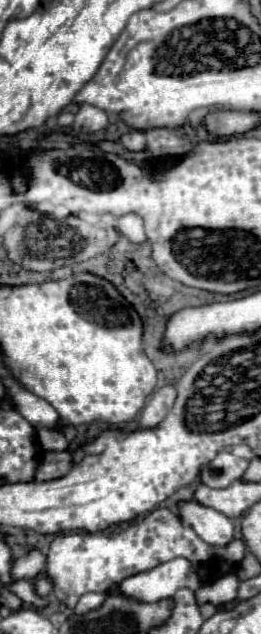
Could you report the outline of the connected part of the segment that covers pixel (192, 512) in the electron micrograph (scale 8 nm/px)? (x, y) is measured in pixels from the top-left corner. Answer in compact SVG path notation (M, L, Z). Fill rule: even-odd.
M180 501L178 503L180 519L190 525L196 535L210 545L226 545L234 537L234 523L220 511L204 507L198 501Z

